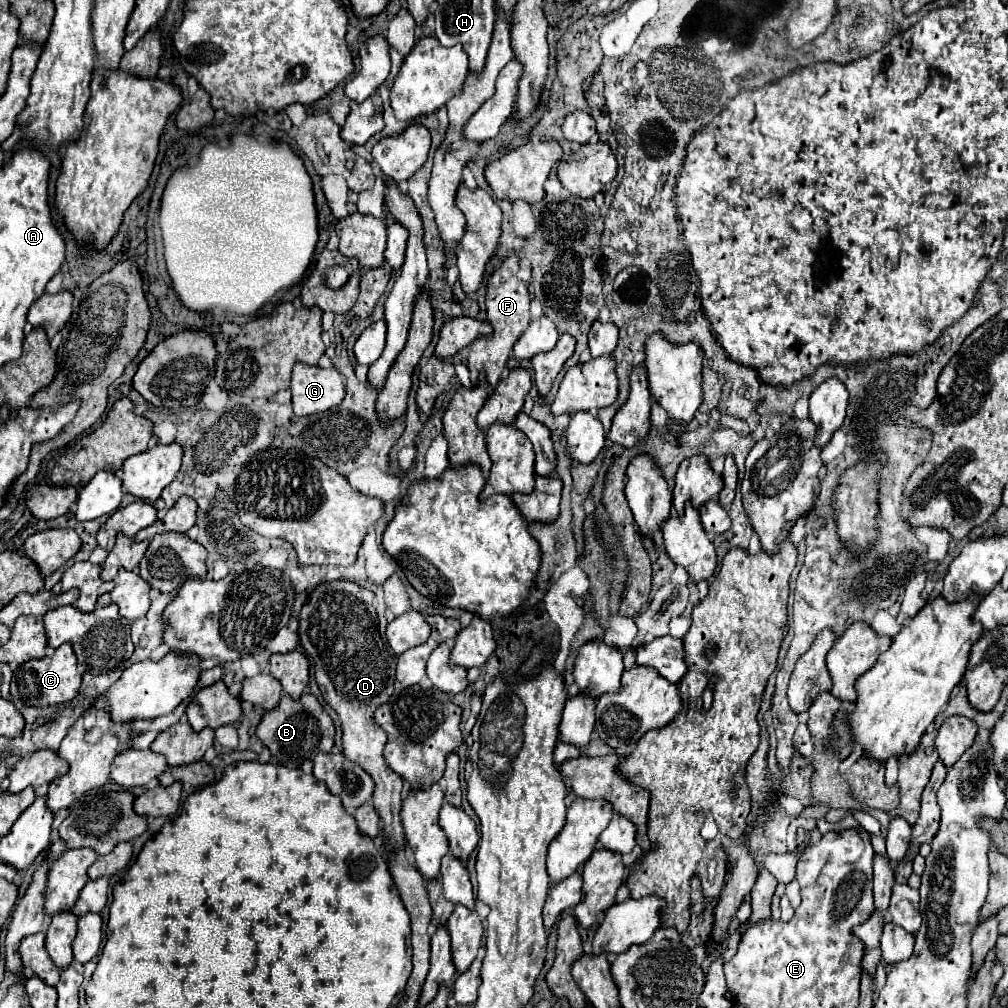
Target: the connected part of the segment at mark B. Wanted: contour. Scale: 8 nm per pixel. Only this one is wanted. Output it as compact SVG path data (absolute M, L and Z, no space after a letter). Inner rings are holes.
M303 694L299 700L283 696L279 706L275 710L265 712L265 716L261 718L257 726L257 736L271 750L271 754L277 754L283 762L313 760L319 752L331 752L335 726L331 716L325 712L325 708L313 694Z

